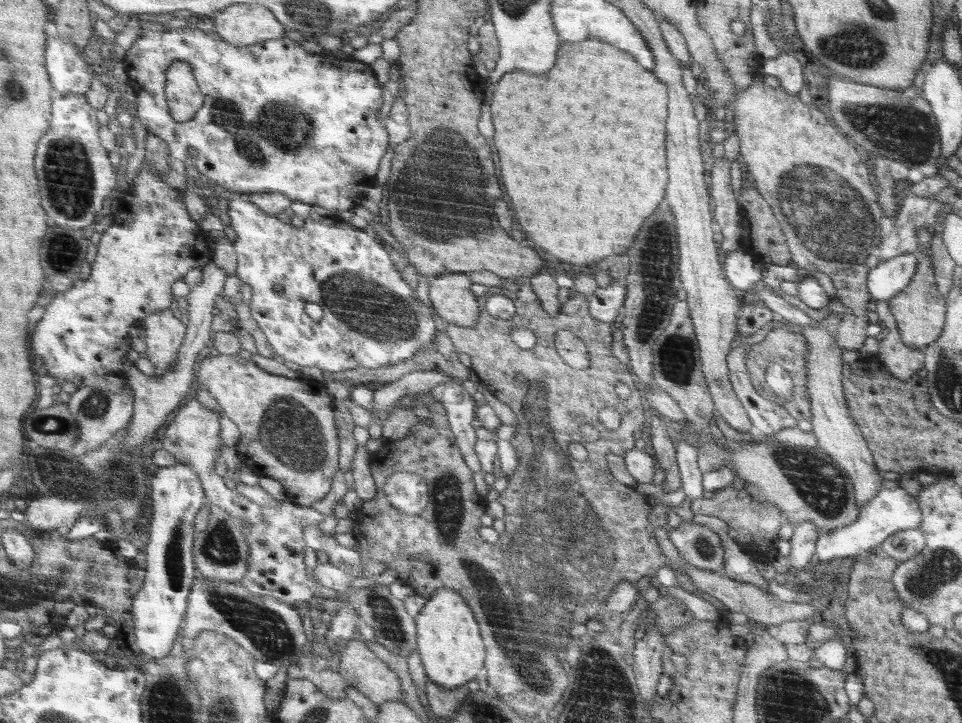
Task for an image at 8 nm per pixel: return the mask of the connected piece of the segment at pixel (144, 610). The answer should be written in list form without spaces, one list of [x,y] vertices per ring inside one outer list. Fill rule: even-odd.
[[[182,461],[178,466],[162,467],[153,474],[150,490],[153,499],[151,541],[146,549],[145,583],[134,598],[135,642],[149,658],[165,659],[184,631],[190,595],[200,575],[195,560],[196,522],[209,496],[198,472]]]

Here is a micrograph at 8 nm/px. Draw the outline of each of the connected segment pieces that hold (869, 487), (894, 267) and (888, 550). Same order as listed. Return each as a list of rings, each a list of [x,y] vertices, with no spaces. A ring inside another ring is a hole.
[[[801,326],[807,340],[807,386],[812,412],[812,433],[818,440],[818,446],[831,457],[854,483],[856,503],[859,510],[872,500],[882,488],[882,480],[870,453],[868,442],[862,437],[860,426],[853,420],[849,404],[846,401],[843,384],[842,348],[835,343],[834,329]]]
[[[907,252],[882,261],[867,274],[867,291],[872,299],[889,300],[896,296],[913,277],[917,269],[918,254]]]
[[[921,528],[906,529],[891,535],[878,548],[894,560],[904,562],[920,554],[925,547],[925,539]]]

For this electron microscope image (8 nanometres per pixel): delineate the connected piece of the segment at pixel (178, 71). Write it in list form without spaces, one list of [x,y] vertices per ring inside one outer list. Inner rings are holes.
[[[177,62],[169,68],[168,79],[167,95],[174,118],[177,121],[191,121],[206,100],[194,69],[188,62]]]

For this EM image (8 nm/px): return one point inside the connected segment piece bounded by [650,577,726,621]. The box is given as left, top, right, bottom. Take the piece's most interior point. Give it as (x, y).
(701, 609)

